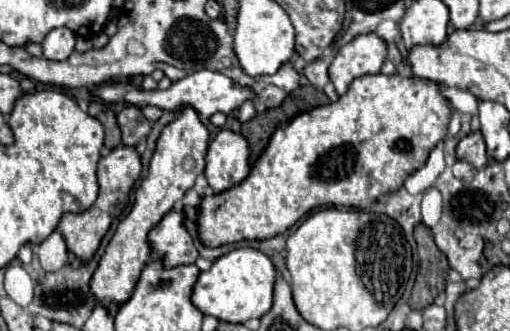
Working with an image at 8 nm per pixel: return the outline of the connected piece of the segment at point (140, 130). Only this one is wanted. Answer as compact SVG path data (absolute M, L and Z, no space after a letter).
M135 105L123 107L117 115L117 123L123 133L123 145L129 145L129 147L137 147L137 143L145 139L151 131L151 121L145 119L141 109Z

